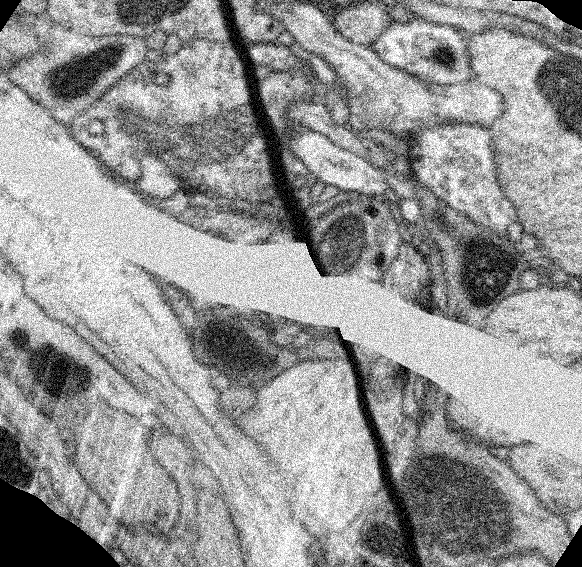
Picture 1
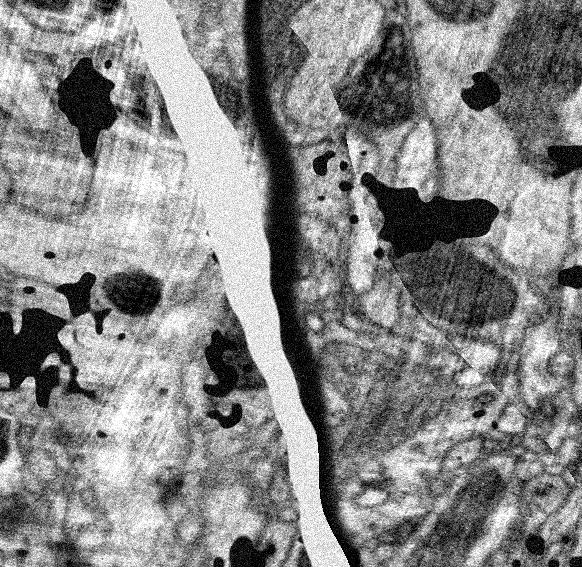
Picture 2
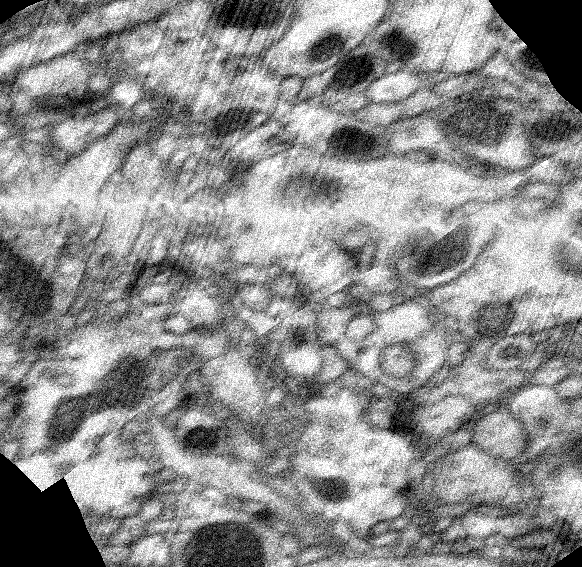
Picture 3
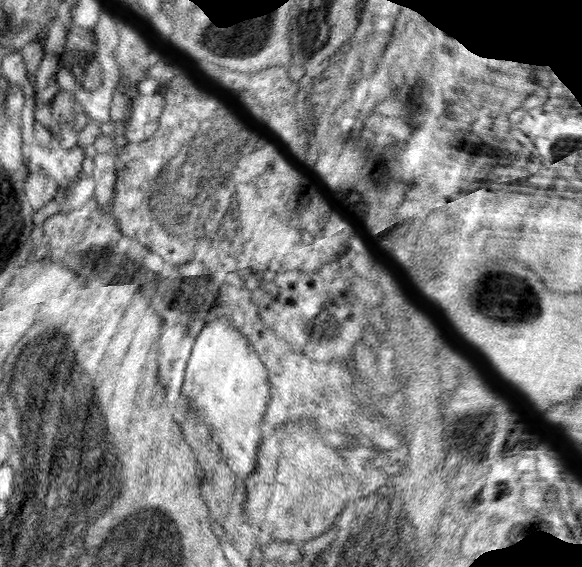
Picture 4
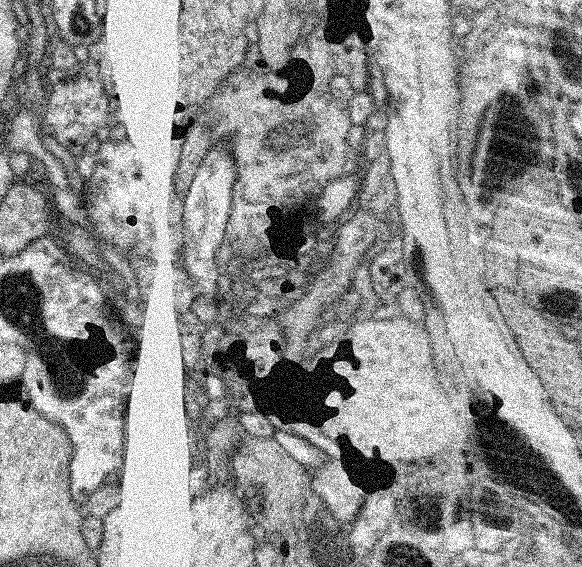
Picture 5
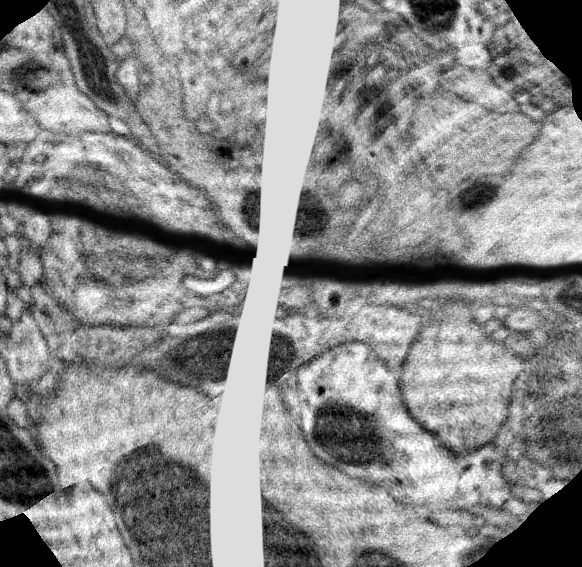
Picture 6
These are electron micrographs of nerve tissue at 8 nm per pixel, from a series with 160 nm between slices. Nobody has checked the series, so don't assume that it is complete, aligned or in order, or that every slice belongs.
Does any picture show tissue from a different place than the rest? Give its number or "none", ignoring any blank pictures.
3

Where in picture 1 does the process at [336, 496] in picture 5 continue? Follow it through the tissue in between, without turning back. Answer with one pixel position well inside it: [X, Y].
[379, 360]

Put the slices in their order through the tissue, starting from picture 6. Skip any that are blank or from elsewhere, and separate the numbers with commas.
6, 4, 2, 1, 5

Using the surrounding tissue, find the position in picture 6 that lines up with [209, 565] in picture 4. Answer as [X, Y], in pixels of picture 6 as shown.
[445, 551]

